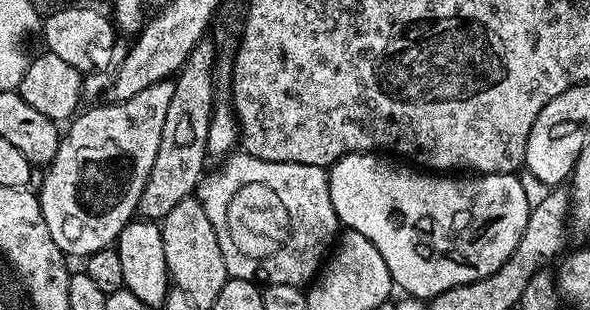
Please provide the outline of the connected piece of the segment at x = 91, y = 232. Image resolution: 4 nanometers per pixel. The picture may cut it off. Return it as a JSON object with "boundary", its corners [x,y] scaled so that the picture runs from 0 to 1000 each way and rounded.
{"boundary":[[[290,261],[261,268],[219,326],[176,329],[175,345],[136,355],[119,387],[120,413],[102,445],[97,494],[78,542],[73,606],[63,616],[83,765],[97,777],[108,826],[146,829],[190,794],[205,739],[231,703],[295,284]]]}

